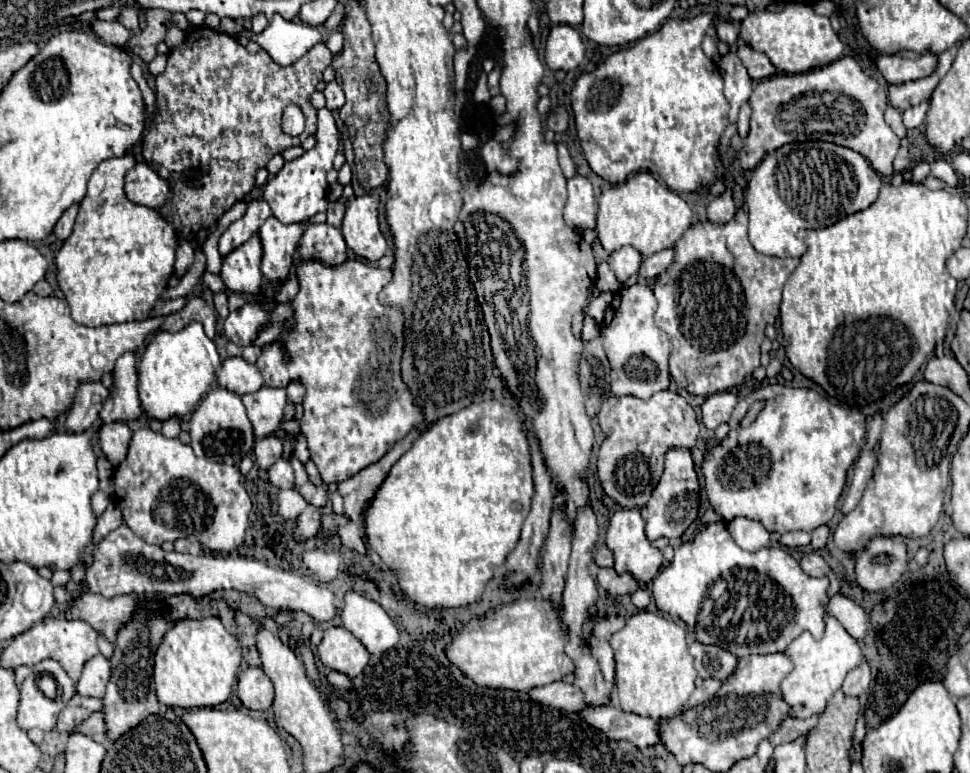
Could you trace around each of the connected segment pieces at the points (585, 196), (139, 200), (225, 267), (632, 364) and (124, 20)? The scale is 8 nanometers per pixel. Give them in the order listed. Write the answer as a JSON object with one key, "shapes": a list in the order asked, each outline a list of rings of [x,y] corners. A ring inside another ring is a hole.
{"shapes":[[[[576,174],[568,178],[568,202],[566,202],[566,224],[576,230],[596,226],[596,198],[588,178]]],[[[136,164],[126,174],[124,192],[134,204],[148,206],[148,208],[160,208],[166,200],[168,186],[148,164]]],[[[254,234],[248,242],[232,250],[222,260],[220,276],[226,288],[238,294],[258,294],[262,282],[260,260],[262,260],[262,244],[258,234]]],[[[634,284],[616,294],[604,314],[602,322],[602,340],[604,350],[612,366],[612,394],[614,396],[636,396],[650,398],[660,390],[668,390],[668,356],[670,356],[670,338],[654,324],[656,300],[652,290],[646,284]]],[[[122,7],[118,22],[123,24],[130,31],[139,30],[138,11],[135,7]]]]}

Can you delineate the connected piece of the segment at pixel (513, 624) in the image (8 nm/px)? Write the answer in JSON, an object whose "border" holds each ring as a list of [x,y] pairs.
{"border":[[[542,598],[520,600],[472,618],[446,646],[448,660],[470,680],[484,688],[530,690],[572,674],[572,660],[564,654],[566,630],[550,602]]]}

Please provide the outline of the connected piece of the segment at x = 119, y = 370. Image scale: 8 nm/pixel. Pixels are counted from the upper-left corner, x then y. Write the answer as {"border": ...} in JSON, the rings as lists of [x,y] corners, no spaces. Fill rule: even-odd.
{"border":[[[126,352],[116,360],[114,366],[114,386],[110,388],[110,396],[104,402],[100,418],[104,424],[108,422],[130,422],[142,420],[144,412],[136,394],[136,354]]]}

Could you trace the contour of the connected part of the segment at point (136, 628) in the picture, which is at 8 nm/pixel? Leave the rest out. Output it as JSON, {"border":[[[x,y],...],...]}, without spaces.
{"border":[[[154,596],[150,604],[144,604],[130,624],[126,624],[118,632],[118,642],[114,646],[112,662],[112,678],[108,682],[106,694],[104,694],[104,722],[106,722],[106,740],[116,742],[122,734],[136,728],[144,718],[150,714],[158,714],[160,704],[154,692],[154,680],[152,680],[152,666],[154,666],[154,652],[170,628],[170,624],[162,616],[162,602],[160,596]]]}

